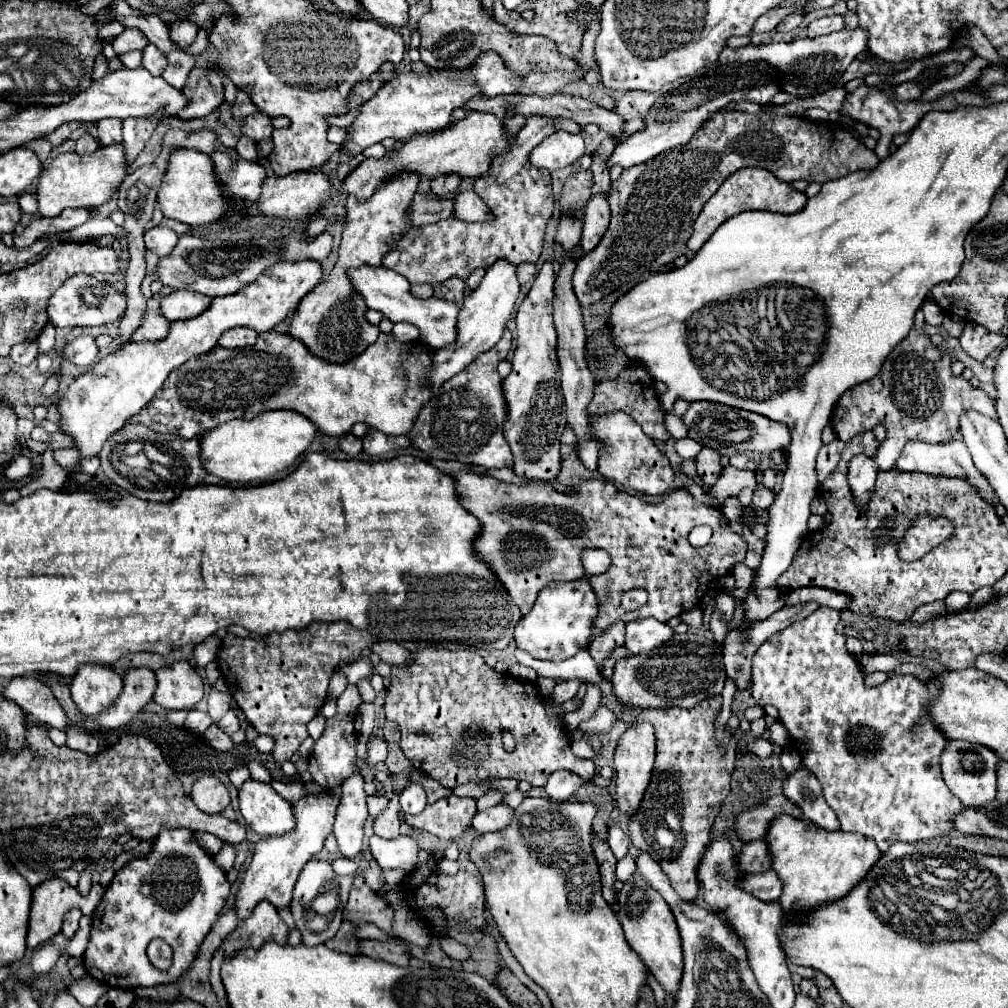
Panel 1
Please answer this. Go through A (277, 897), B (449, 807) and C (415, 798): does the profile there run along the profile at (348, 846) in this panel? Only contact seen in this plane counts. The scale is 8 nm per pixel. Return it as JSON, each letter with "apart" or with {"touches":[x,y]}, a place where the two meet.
{"A":{"touches":[335,809]},"B":"apart","C":"apart"}

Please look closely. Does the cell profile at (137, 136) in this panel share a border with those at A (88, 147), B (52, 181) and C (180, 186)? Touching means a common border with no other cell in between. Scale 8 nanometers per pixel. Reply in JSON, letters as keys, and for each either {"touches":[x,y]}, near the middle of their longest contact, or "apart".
{"A":"apart","B":{"touches":[126,153]},"C":"apart"}

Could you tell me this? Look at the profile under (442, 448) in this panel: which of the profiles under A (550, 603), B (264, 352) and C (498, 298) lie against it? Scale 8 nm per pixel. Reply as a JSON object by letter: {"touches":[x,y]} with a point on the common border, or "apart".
{"A":"apart","B":{"touches":[415,418]},"C":{"touches":[470,361]}}

